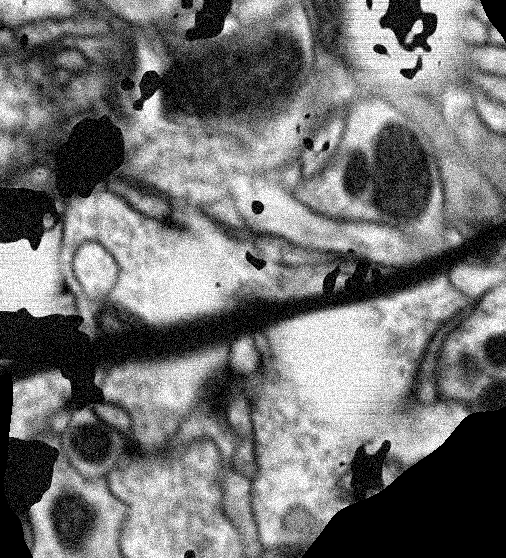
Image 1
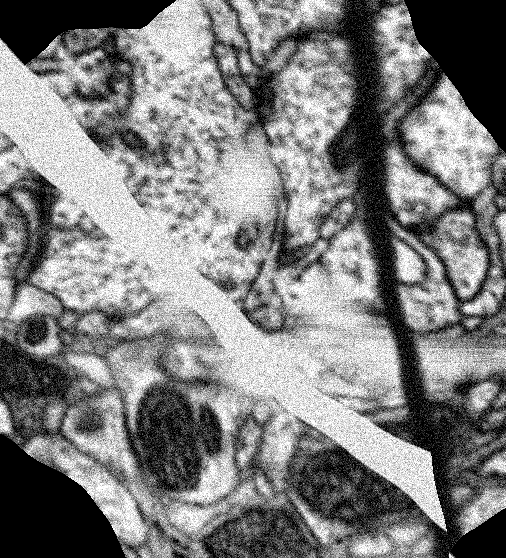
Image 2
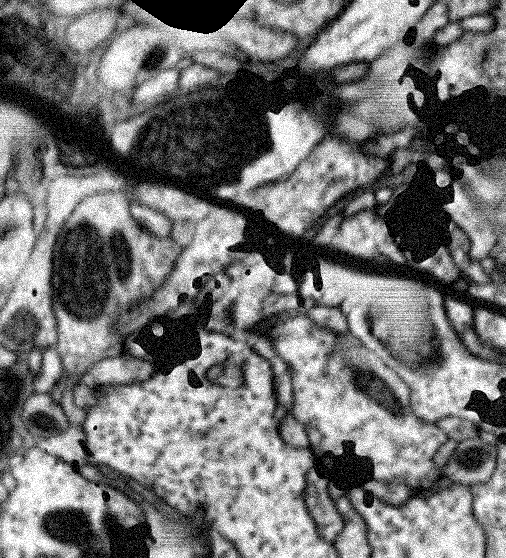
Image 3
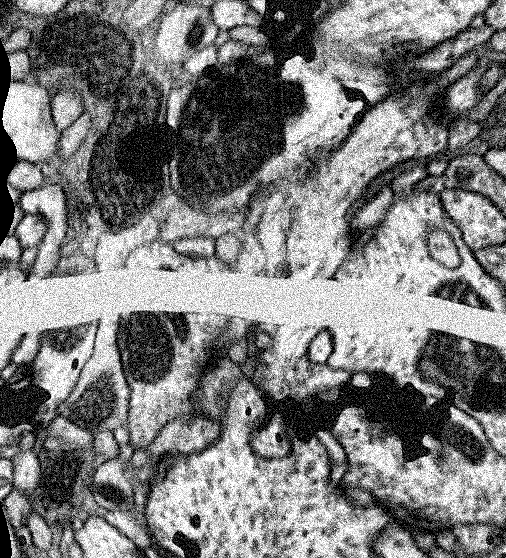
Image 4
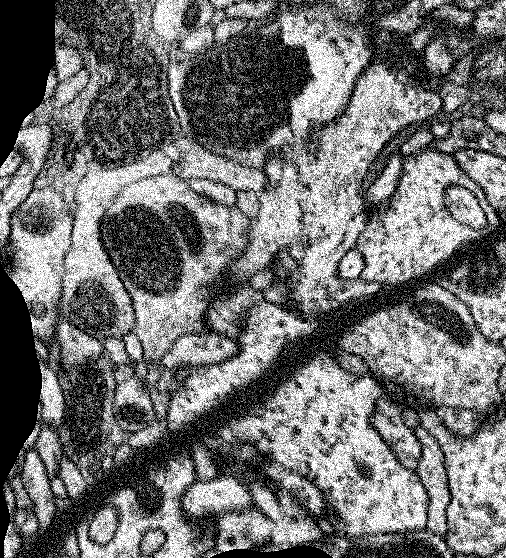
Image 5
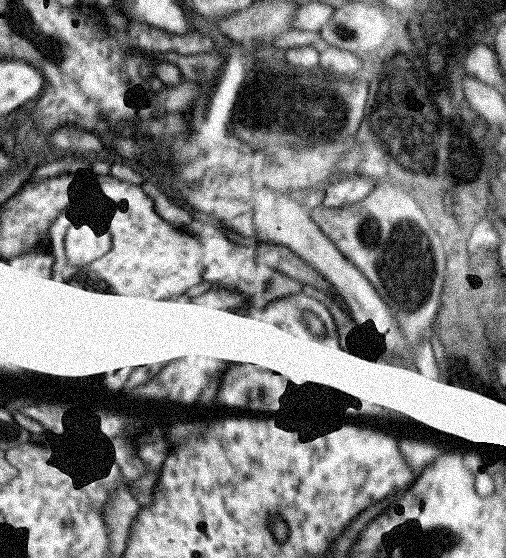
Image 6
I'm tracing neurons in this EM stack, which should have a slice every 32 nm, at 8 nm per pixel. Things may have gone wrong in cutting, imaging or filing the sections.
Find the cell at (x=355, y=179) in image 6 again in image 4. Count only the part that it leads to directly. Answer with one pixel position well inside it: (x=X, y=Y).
(x=202, y=247)

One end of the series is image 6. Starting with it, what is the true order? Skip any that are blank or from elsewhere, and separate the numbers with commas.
6, 1, 2, 3, 5, 4

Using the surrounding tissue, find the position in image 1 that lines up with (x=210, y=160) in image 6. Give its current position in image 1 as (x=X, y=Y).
(x=160, y=144)

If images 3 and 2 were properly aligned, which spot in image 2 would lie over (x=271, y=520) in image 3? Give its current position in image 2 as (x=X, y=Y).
(x=184, y=87)

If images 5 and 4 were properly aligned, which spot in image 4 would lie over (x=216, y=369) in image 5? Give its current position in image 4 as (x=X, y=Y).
(x=196, y=460)

